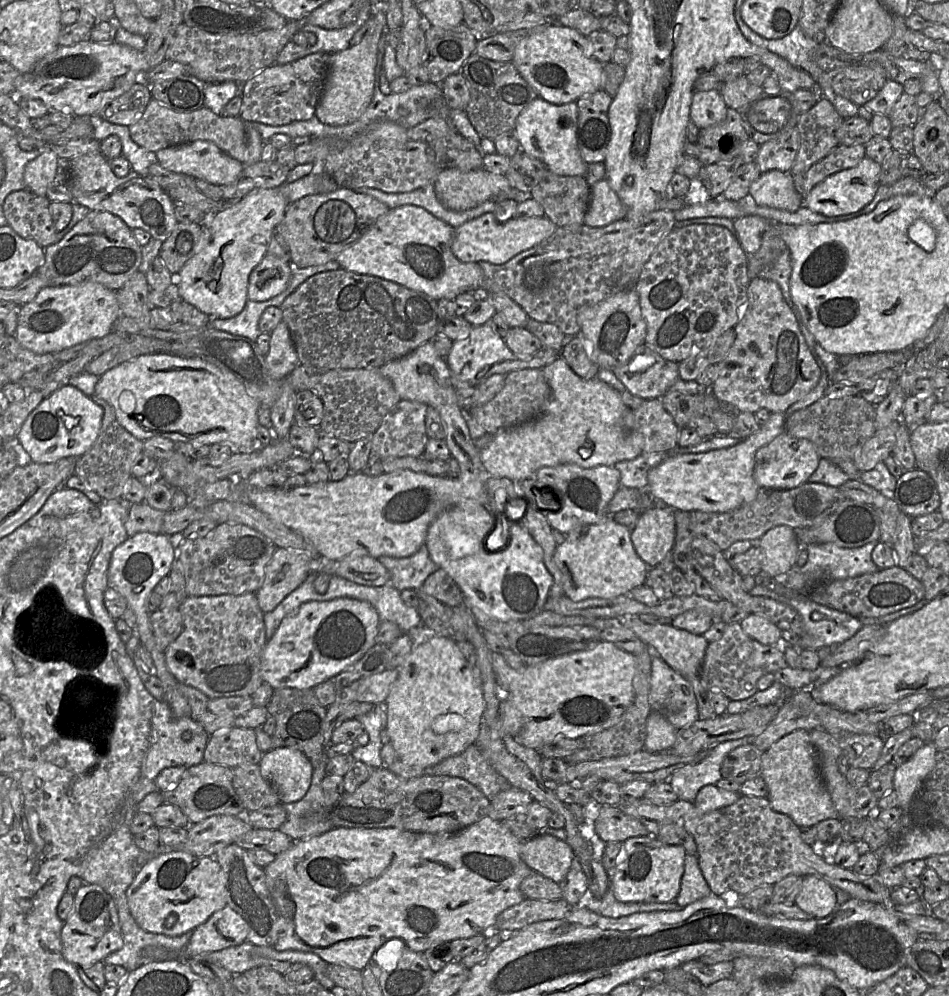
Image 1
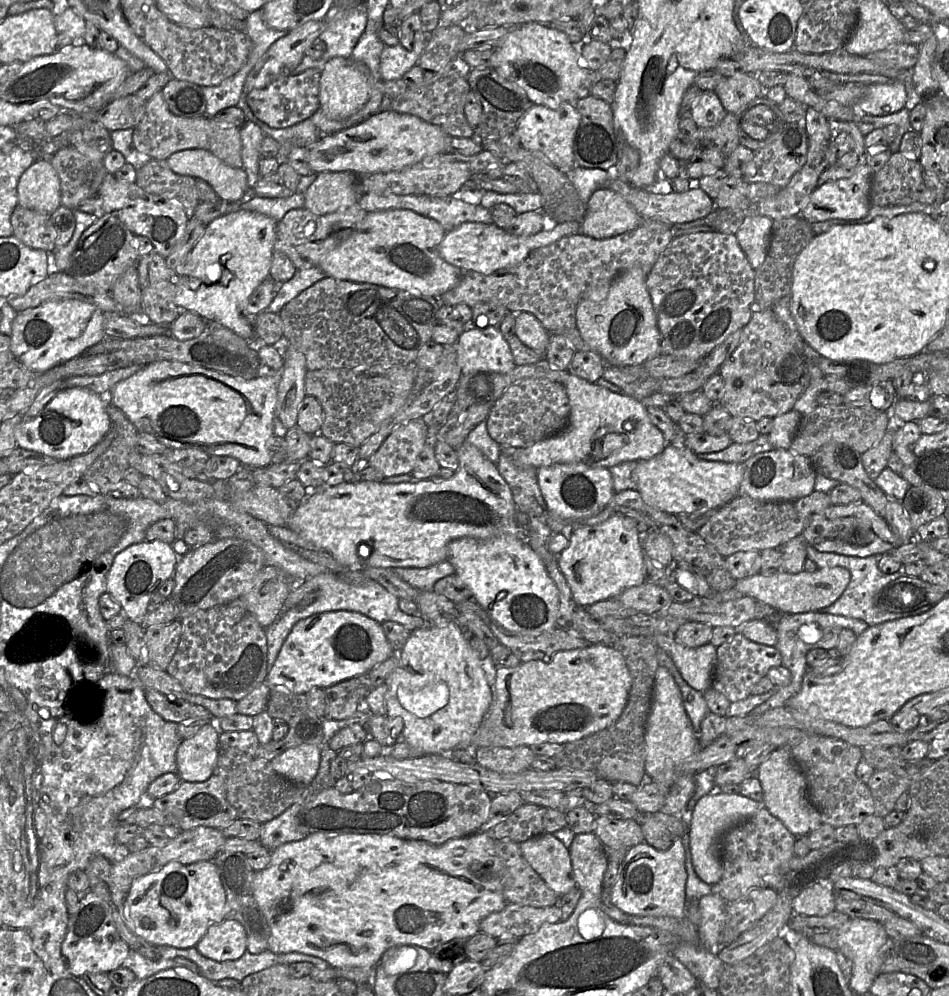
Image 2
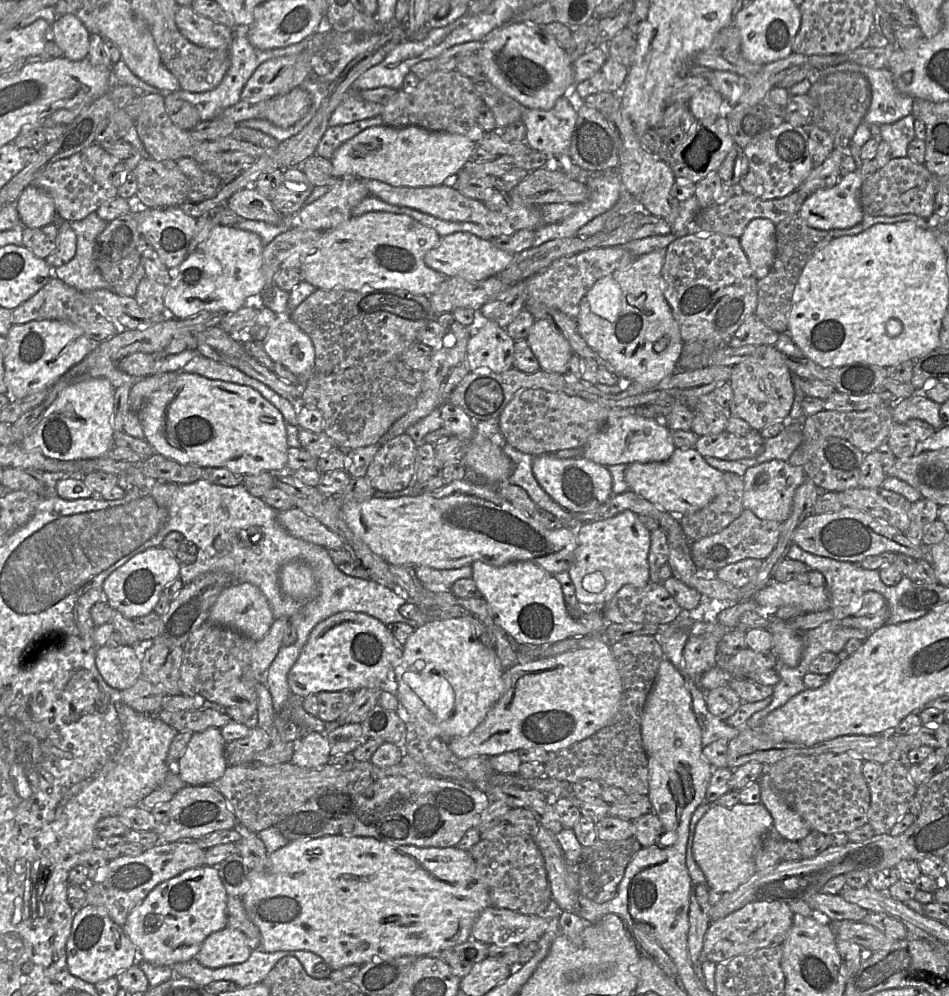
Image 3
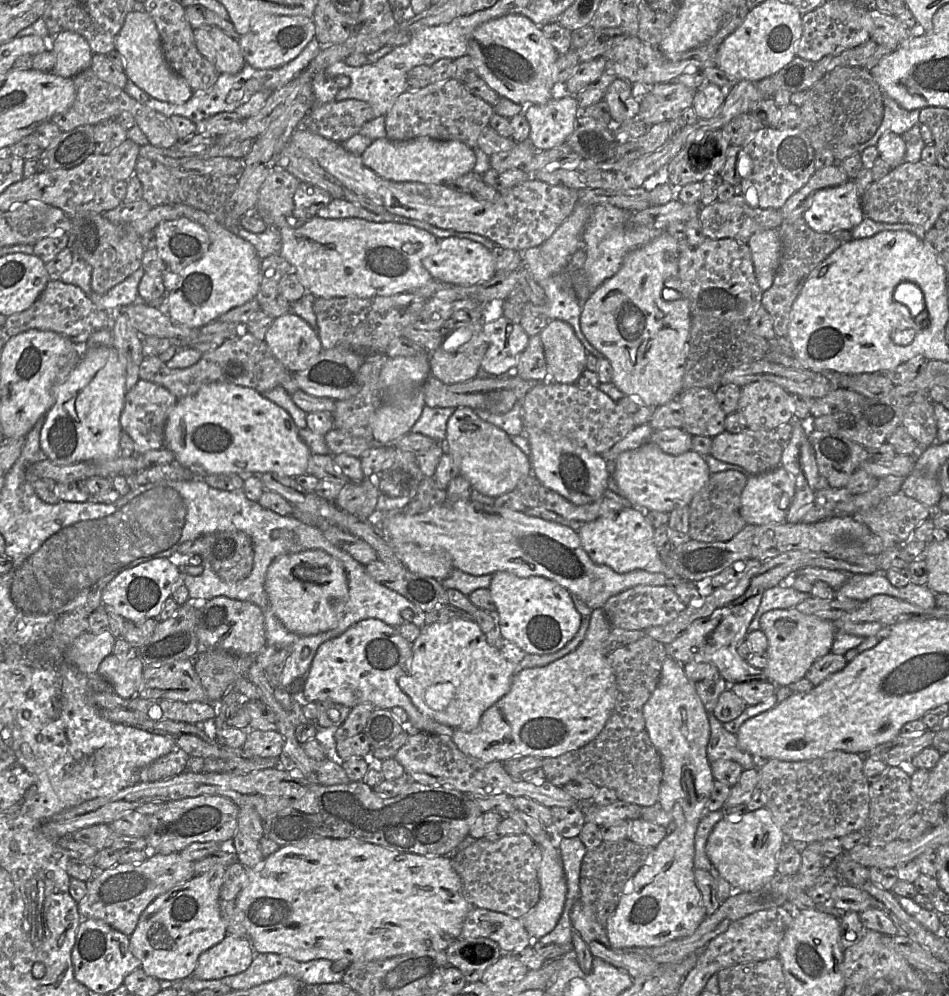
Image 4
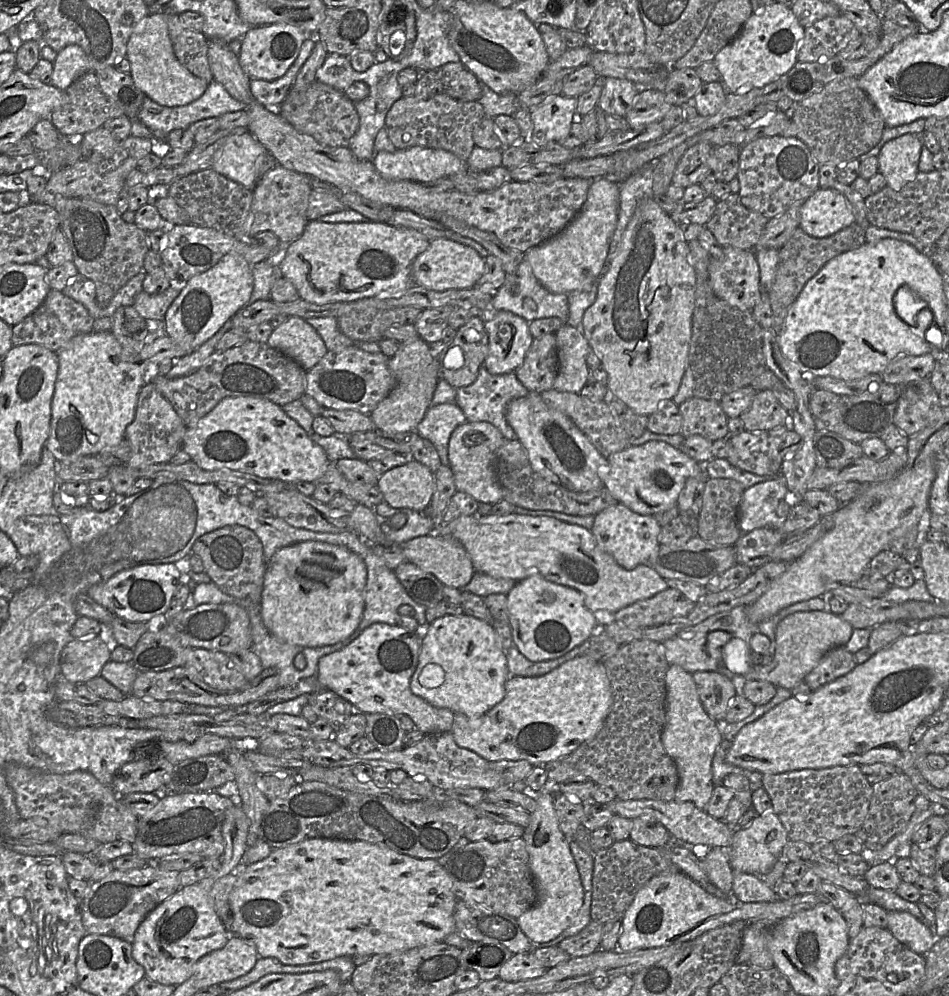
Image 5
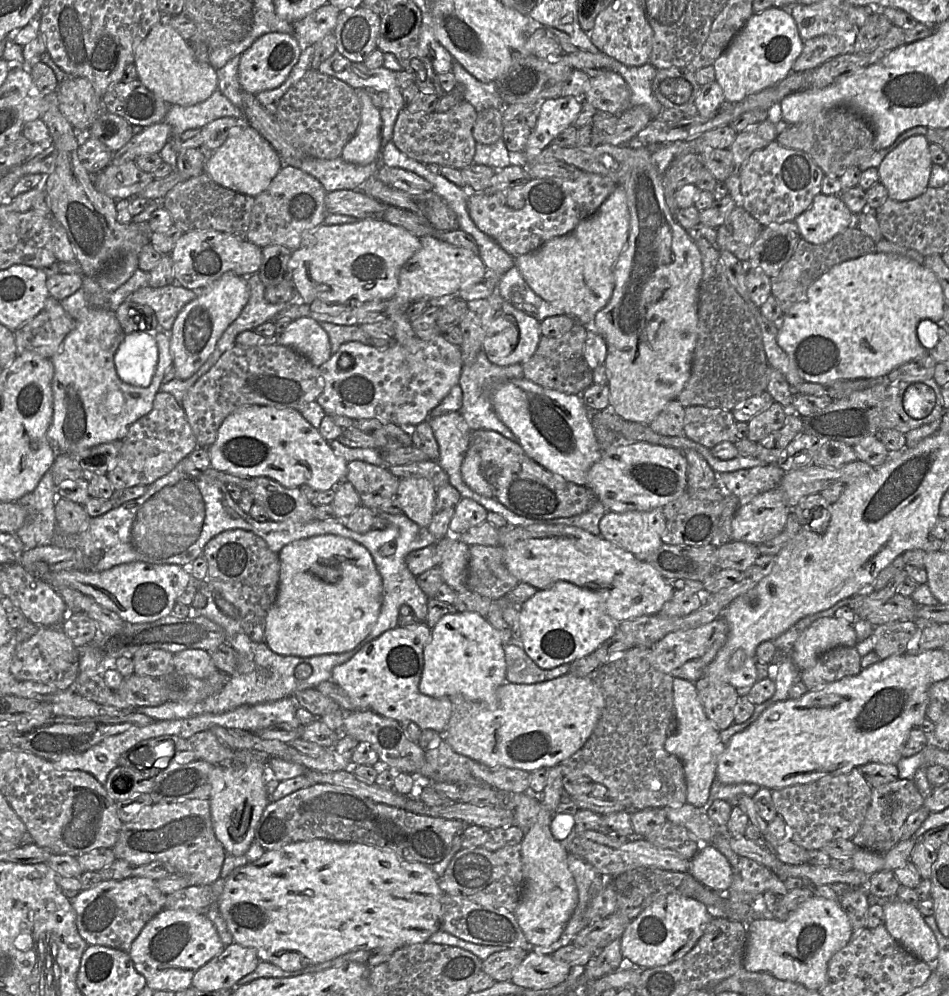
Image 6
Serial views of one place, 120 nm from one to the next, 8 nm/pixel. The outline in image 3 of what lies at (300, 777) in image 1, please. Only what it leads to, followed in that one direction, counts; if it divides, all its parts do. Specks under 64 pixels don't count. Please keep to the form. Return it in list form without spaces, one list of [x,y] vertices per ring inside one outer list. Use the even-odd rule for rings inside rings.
[[[311,732],[300,739],[290,763],[301,768],[317,769],[330,760],[330,747],[326,734]]]

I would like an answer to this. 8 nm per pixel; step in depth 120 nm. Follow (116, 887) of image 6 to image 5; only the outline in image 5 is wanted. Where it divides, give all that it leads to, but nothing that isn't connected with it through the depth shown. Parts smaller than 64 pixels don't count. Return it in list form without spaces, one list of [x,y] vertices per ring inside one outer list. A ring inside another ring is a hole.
[[[150,862],[139,869],[114,869],[101,880],[90,883],[85,897],[80,901],[82,923],[86,932],[115,936],[132,944],[144,918],[180,889],[178,876],[179,871],[163,870]]]

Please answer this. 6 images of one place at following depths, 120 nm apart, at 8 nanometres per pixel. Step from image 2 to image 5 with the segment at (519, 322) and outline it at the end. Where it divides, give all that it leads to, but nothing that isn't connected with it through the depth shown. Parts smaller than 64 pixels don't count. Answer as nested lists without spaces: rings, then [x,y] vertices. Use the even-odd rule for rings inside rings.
[[[563,324],[555,333],[558,372],[554,388],[565,392],[580,393],[591,376],[587,364],[587,354],[590,350],[588,341],[581,330]]]

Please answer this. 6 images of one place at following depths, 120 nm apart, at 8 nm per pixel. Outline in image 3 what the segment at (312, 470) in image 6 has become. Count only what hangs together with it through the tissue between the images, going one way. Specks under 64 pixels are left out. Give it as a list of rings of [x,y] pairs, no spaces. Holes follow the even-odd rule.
[[[180,371],[172,382],[150,396],[140,411],[140,421],[145,439],[155,452],[181,464],[222,467],[241,475],[288,469],[286,421],[275,405],[250,386]]]

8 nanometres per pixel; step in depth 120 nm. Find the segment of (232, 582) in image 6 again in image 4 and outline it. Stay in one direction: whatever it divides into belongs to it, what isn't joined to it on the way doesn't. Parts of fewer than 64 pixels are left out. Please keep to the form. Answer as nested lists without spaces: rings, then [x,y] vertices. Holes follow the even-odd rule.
[[[242,531],[213,532],[181,544],[180,554],[197,554],[210,564],[220,579],[236,582],[248,577],[253,568],[251,538]]]

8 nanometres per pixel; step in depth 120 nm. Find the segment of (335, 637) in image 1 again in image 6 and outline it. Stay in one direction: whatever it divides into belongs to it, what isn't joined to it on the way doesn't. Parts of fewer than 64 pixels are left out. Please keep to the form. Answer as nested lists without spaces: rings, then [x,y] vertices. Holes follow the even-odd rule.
[[[422,622],[387,630],[366,643],[348,661],[335,666],[331,672],[331,680],[346,692],[352,704],[360,710],[372,710],[397,721],[409,720],[421,729],[432,729],[444,735],[452,713],[450,698],[434,698],[422,694],[418,689],[423,671],[423,649],[430,640],[430,634],[431,629]]]

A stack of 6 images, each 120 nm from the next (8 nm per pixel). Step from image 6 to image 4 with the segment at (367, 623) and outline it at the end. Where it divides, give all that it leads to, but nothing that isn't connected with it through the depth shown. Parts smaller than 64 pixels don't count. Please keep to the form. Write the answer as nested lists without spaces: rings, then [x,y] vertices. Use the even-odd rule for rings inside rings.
[[[322,550],[278,556],[267,569],[264,587],[275,616],[287,630],[299,636],[316,635],[335,628],[343,616],[348,596],[344,567]]]

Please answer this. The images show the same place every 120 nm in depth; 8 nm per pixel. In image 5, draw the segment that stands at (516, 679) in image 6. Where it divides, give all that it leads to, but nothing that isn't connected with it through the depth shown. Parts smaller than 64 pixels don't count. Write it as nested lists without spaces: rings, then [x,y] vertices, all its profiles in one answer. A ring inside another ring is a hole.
[[[581,645],[565,655],[549,661],[531,662],[515,646],[506,651],[510,676],[538,677],[545,675],[565,662],[581,656]]]

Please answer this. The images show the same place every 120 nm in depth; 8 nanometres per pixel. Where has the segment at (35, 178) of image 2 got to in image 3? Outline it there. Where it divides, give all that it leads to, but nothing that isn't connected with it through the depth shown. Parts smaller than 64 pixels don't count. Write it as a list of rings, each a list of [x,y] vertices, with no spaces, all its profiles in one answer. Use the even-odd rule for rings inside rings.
[[[32,184],[21,192],[15,204],[23,227],[43,227],[55,223],[58,216],[53,198]]]

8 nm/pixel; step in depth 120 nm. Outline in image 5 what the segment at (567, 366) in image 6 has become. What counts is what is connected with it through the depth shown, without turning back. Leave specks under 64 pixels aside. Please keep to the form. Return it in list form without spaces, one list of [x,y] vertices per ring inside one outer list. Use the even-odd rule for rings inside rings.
[[[555,333],[533,338],[523,363],[515,370],[518,380],[531,392],[554,388],[558,372]]]

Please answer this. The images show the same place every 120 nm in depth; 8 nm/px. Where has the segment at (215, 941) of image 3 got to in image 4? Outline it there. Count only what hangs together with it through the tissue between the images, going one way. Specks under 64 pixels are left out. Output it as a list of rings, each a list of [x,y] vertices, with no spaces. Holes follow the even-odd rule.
[[[227,935],[199,956],[191,977],[214,980],[239,974],[251,965],[254,955],[255,951],[249,939]]]

